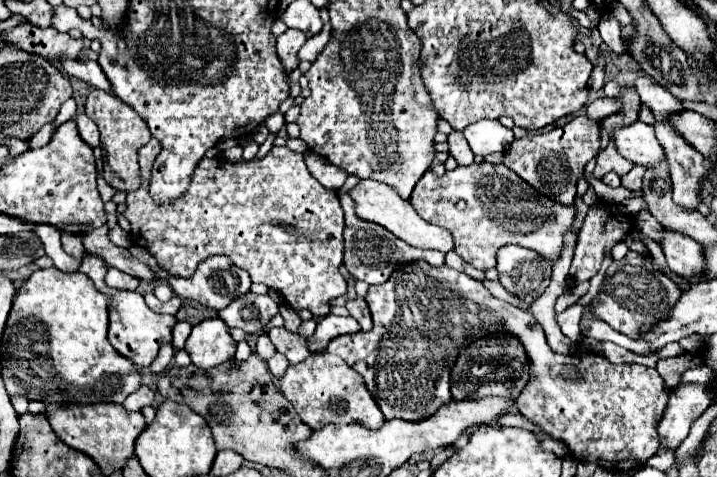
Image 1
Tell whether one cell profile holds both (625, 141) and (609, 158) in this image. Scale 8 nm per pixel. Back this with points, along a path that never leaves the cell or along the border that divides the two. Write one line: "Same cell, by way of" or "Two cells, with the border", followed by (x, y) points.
Two cells, with the border (611, 141), (616, 146), (618, 153), (620, 153), (620, 155), (622, 155), (624, 159), (632, 161), (632, 163), (634, 163), (635, 166)

